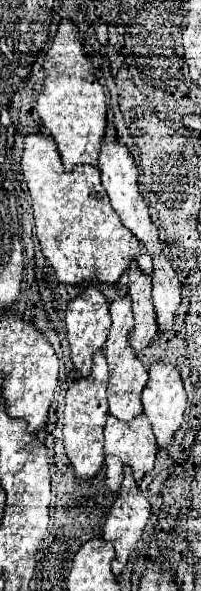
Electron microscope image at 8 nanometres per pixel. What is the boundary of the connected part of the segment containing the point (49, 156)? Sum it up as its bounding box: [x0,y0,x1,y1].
[23,133,152,283]

